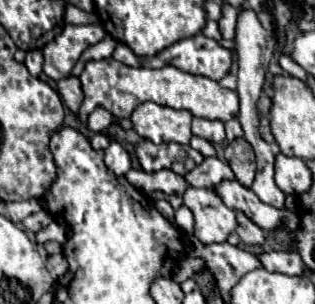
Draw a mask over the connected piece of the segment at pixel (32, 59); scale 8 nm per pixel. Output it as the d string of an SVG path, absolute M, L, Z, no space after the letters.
M40 49L30 50L27 53L34 53L34 54L26 54L24 64L32 76L39 77L42 74L42 65L44 59L42 54L35 54L35 53L42 53L42 51Z

